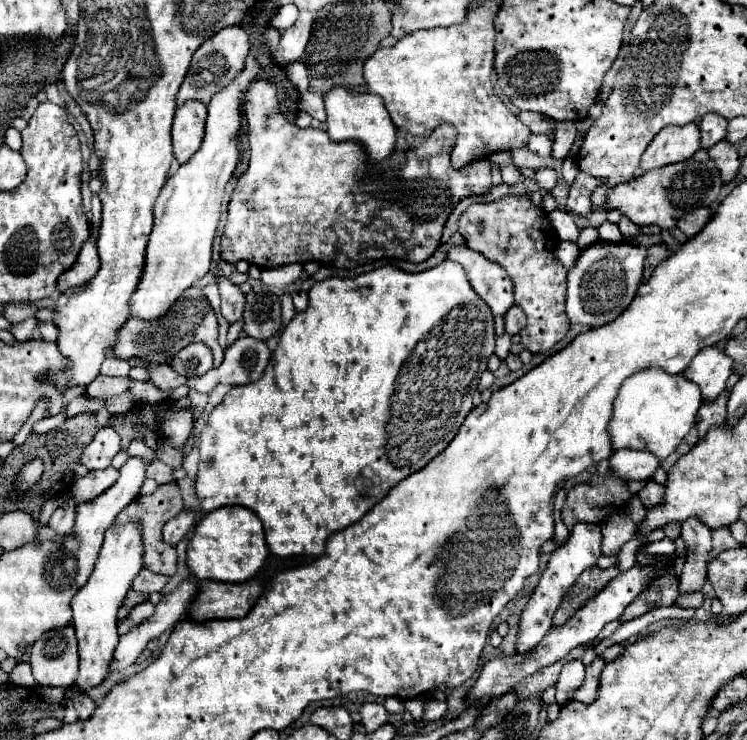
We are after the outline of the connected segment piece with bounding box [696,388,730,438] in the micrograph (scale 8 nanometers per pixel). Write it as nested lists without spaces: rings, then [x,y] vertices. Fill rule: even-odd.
[[[726,388],[716,400],[704,400],[700,410],[698,410],[698,418],[696,418],[696,428],[700,432],[700,438],[708,432],[708,428],[712,428],[714,424],[722,424],[726,420],[726,402],[728,402],[730,390]]]

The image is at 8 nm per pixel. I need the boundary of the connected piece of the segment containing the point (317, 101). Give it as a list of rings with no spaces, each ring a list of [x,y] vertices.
[[[304,92],[302,98],[300,98],[300,104],[298,104],[298,106],[300,106],[300,110],[312,114],[316,120],[320,120],[320,122],[326,120],[324,100],[322,100],[322,96],[318,96],[318,94],[314,94],[314,92]]]

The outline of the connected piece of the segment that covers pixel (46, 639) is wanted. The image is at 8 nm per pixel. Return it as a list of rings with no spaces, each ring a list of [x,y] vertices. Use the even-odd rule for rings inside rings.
[[[72,626],[52,628],[30,652],[32,674],[40,686],[70,686],[78,676],[78,642]]]

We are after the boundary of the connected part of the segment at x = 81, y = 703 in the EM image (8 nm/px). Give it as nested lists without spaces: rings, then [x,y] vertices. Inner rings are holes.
[[[70,692],[70,694],[68,694],[68,698],[74,698],[74,700],[78,700],[78,702],[76,702],[78,720],[88,720],[88,718],[94,714],[94,710],[96,710],[96,704],[94,704],[90,698],[82,698],[82,696],[80,696],[80,692]]]

